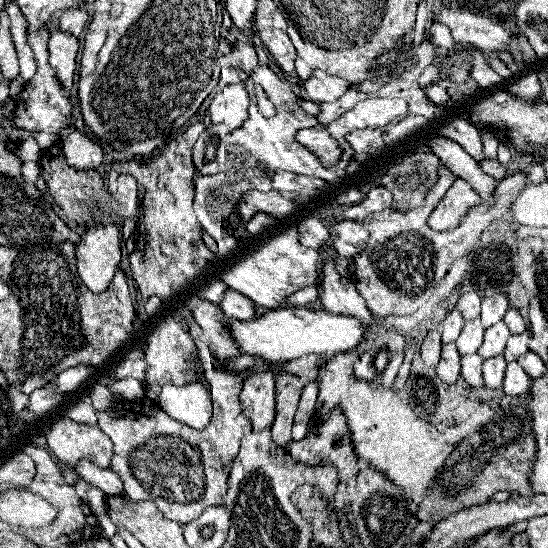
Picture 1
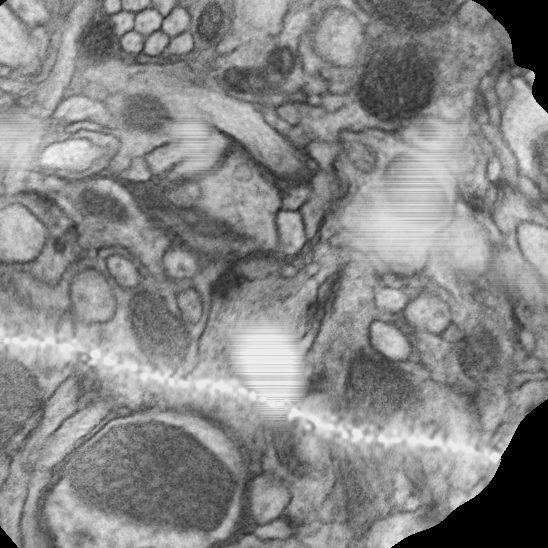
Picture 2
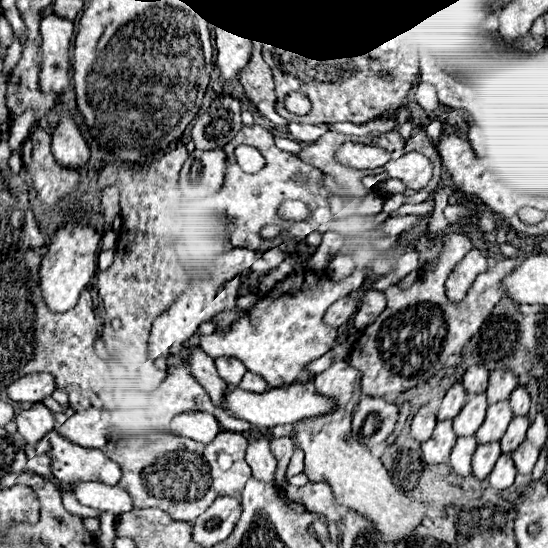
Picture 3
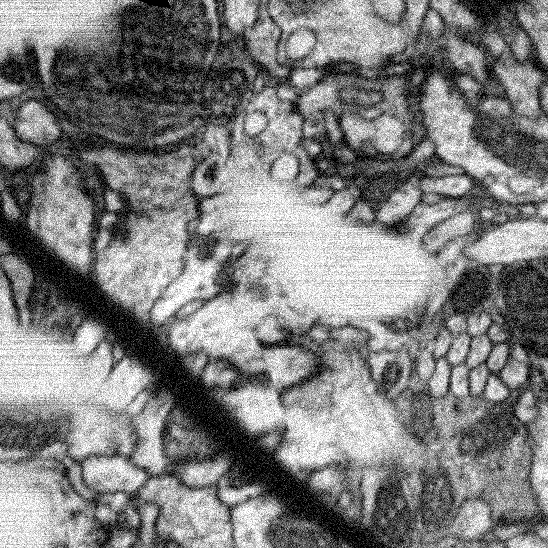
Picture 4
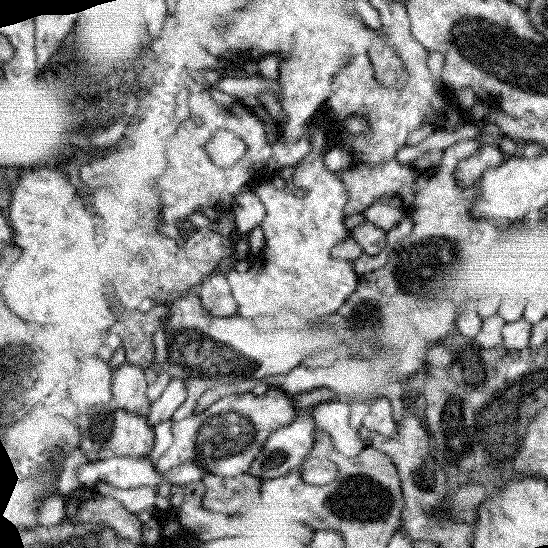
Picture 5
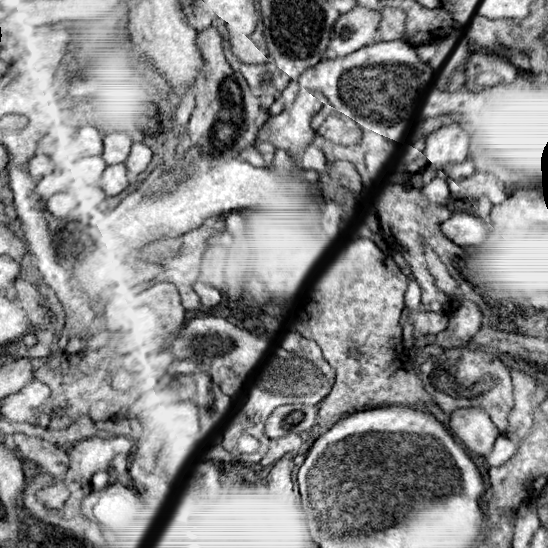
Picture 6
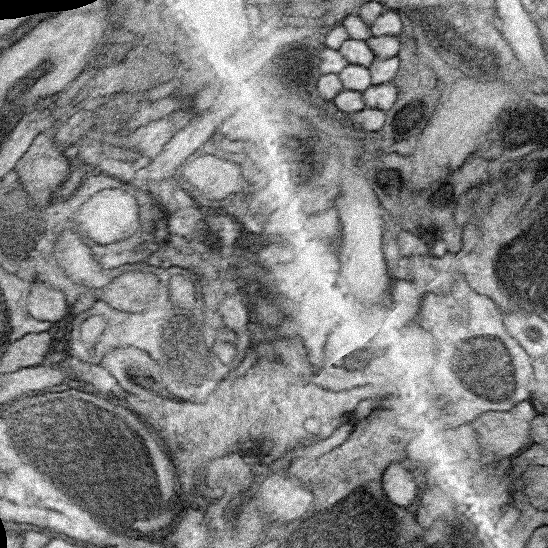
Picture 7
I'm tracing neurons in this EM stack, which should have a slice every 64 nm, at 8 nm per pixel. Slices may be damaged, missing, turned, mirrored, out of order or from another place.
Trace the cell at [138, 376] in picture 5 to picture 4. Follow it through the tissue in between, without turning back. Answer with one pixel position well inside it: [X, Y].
[123, 384]

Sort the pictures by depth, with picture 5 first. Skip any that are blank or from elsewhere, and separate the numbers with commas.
5, 4, 3, 1, 7, 2, 6

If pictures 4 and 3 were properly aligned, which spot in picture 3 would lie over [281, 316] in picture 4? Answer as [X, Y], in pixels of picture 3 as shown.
[292, 359]

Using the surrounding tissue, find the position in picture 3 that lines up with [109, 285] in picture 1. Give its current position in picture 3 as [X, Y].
[73, 299]

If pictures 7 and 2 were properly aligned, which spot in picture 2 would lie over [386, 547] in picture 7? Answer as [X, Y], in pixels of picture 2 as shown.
[415, 403]

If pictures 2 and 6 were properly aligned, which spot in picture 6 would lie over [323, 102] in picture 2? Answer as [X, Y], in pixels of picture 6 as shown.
[281, 106]

